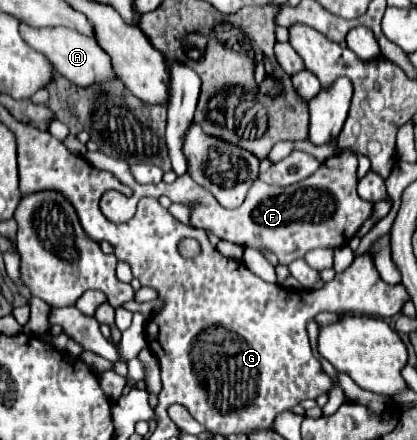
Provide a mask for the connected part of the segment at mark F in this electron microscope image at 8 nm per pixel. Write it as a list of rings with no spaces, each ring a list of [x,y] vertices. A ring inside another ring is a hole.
[[[87,152],[87,162],[91,162],[91,166],[95,166],[97,170],[107,170],[115,174],[123,184],[127,184],[135,192],[137,198],[167,196],[171,198],[171,202],[177,204],[195,204],[191,208],[191,224],[195,228],[207,228],[221,240],[239,246],[255,250],[265,246],[277,254],[279,264],[291,264],[293,260],[303,258],[309,250],[315,248],[339,248],[349,244],[359,226],[373,212],[373,204],[365,202],[357,194],[357,156],[351,152],[341,152],[337,156],[327,158],[315,174],[285,188],[267,186],[265,182],[255,180],[245,202],[235,210],[223,208],[217,202],[217,198],[209,190],[203,190],[197,182],[193,182],[189,174],[179,176],[173,184],[161,182],[157,186],[143,186],[135,182],[129,164],[119,158],[105,156],[103,152]]]

